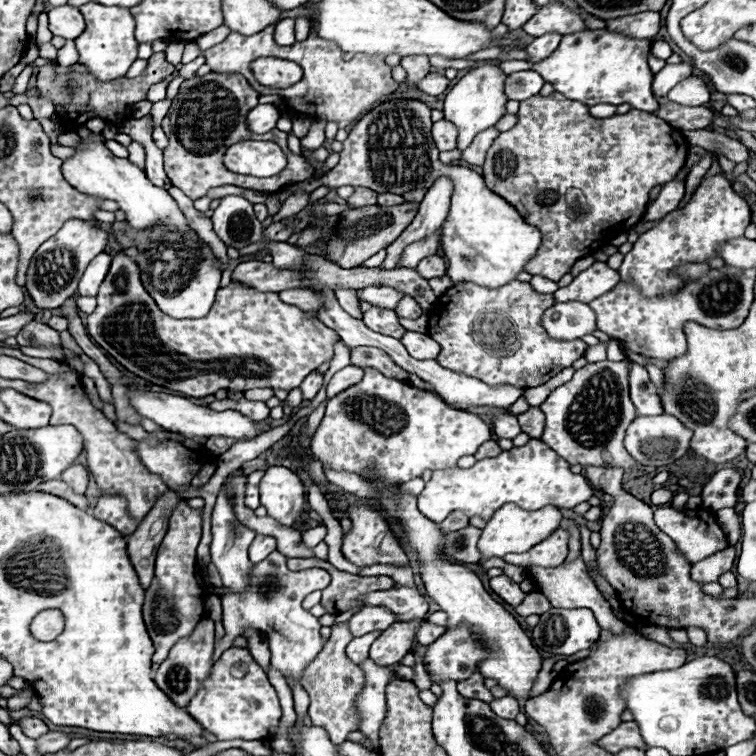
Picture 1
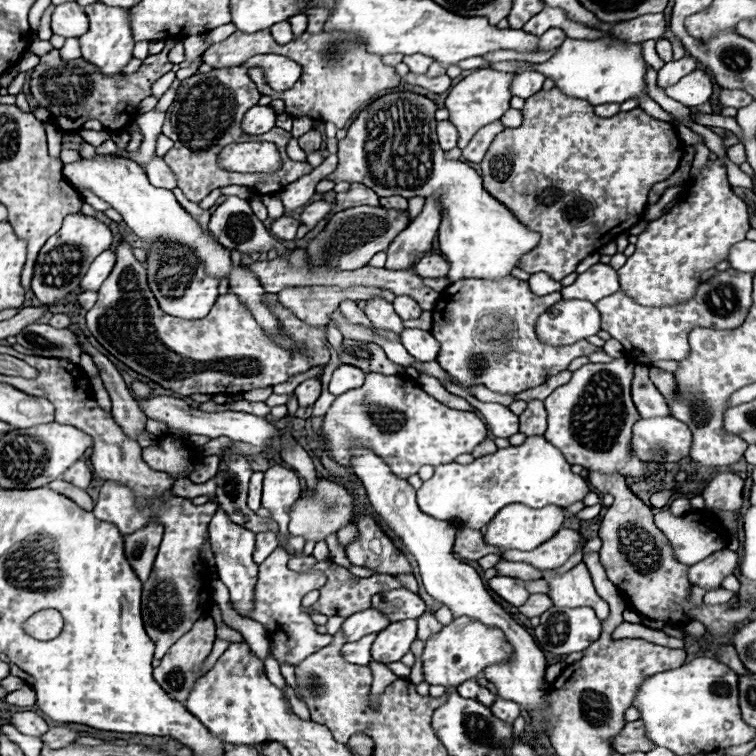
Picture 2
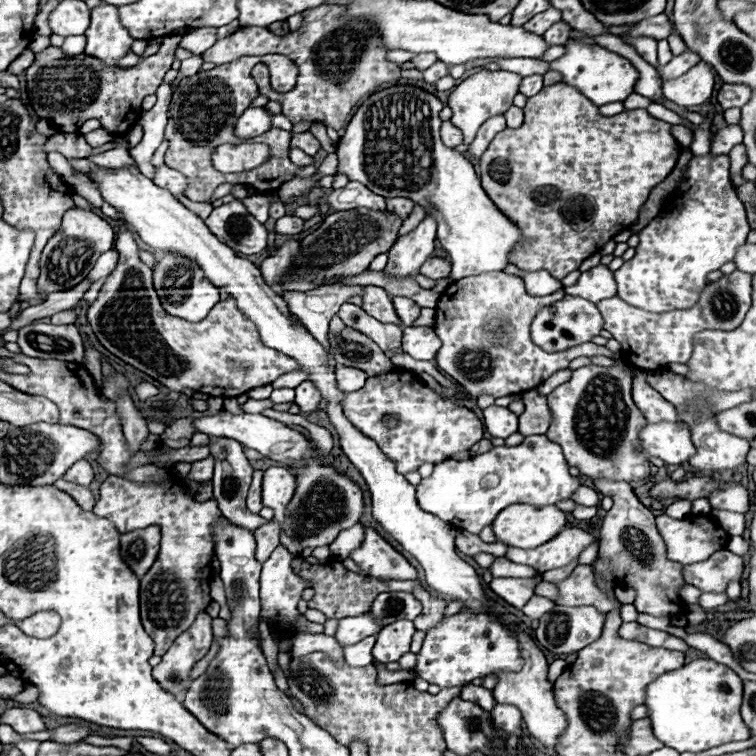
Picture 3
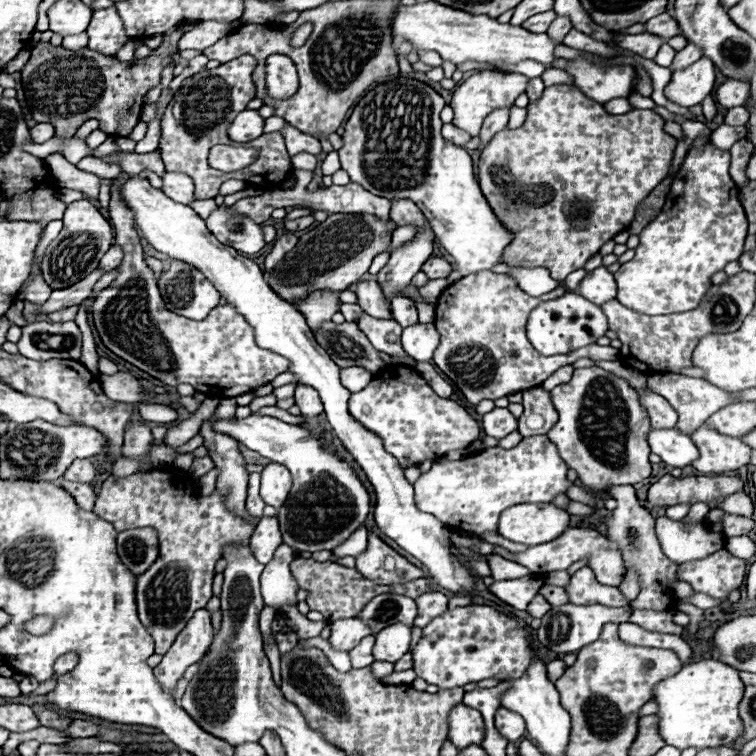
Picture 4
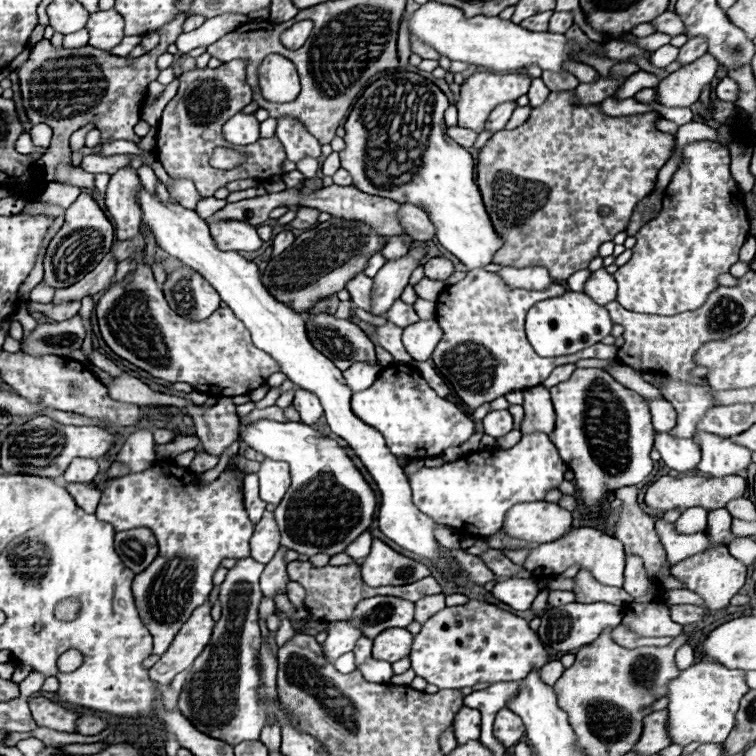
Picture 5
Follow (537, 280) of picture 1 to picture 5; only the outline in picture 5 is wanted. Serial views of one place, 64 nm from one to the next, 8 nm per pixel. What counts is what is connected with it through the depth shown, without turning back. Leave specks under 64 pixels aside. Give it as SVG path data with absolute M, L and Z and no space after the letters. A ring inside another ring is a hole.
M504 266L498 272L506 284L512 288L524 288L524 290L546 290L554 284L554 280L548 276L548 270L542 266L532 266L532 268L512 268Z

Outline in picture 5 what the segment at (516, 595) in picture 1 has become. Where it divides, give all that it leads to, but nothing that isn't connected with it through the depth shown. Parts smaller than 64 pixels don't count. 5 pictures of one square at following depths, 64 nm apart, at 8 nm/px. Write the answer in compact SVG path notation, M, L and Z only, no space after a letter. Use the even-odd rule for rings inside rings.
M508 578L496 582L492 588L492 594L508 604L514 610L528 610L532 606L532 600L538 596L540 588L536 580L526 580L526 578Z

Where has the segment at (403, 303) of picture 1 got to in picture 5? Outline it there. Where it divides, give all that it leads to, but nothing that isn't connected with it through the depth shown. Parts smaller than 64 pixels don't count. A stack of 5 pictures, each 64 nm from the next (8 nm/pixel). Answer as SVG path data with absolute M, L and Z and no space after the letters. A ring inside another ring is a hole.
M396 300L392 304L392 308L388 310L388 320L398 324L400 328L406 328L406 326L418 322L418 316L416 316L416 312L414 312L414 308L410 304L406 304L402 300Z

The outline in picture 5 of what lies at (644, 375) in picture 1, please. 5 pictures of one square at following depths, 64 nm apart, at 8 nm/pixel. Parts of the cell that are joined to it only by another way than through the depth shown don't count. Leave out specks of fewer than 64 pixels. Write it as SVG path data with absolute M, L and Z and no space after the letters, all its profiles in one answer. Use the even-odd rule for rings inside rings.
M656 398L648 400L650 404L650 414L652 414L652 426L656 432L670 432L676 426L676 410L668 400Z

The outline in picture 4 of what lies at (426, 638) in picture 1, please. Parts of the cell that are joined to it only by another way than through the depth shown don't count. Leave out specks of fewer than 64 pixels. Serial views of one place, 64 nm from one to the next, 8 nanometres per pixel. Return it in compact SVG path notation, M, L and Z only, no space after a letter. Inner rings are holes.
M424 592L416 598L418 604L418 616L414 620L414 626L424 628L428 626L436 616L448 610L448 598L442 592Z

